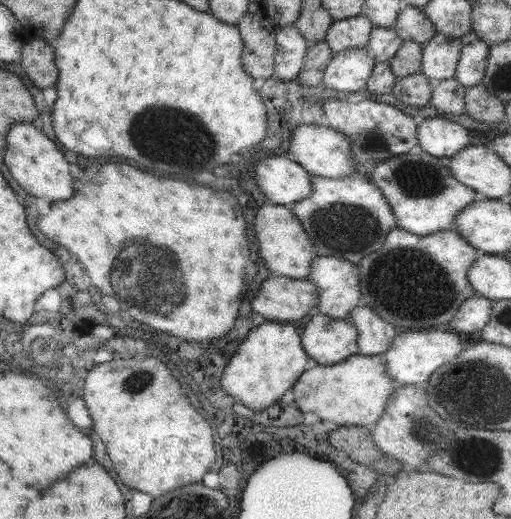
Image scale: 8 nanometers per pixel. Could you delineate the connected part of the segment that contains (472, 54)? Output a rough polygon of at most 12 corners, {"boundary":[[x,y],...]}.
{"boundary":[[471,31],[461,48],[454,79],[478,85],[486,69],[488,46]]}

